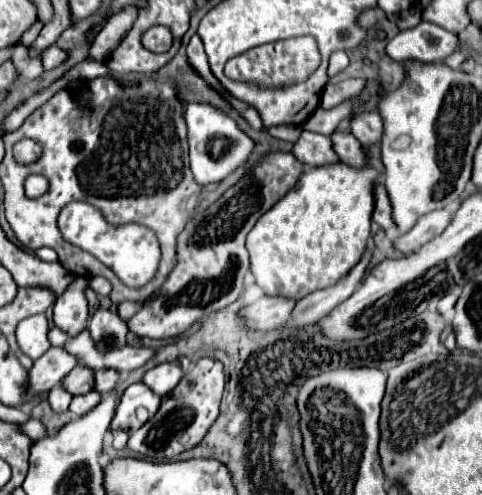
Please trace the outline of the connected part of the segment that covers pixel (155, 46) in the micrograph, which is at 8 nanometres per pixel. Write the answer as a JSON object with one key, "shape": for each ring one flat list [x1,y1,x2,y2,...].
{"shape":[[152,26,146,30,146,36,142,36,142,44,152,52,166,52,172,44,172,34,166,26]]}

